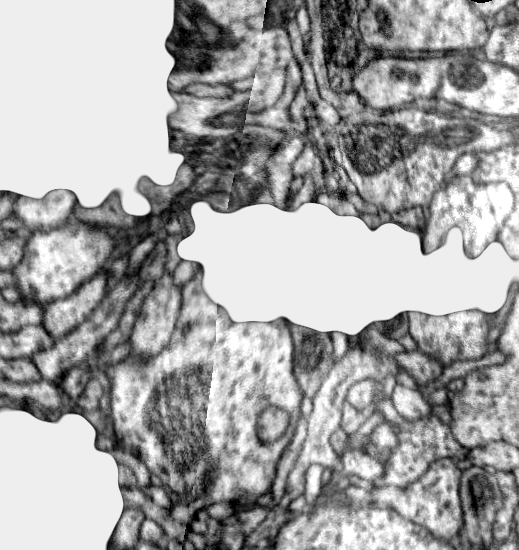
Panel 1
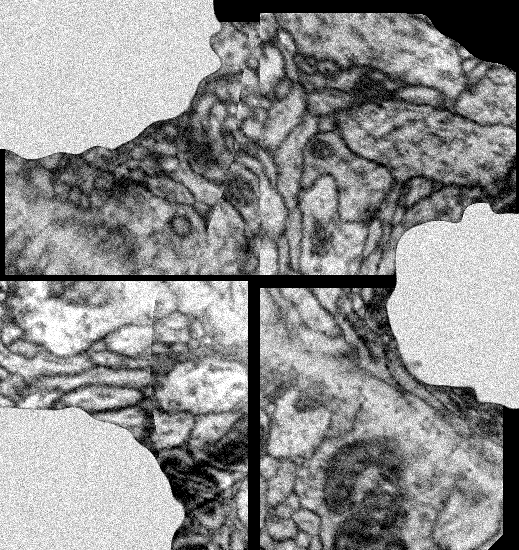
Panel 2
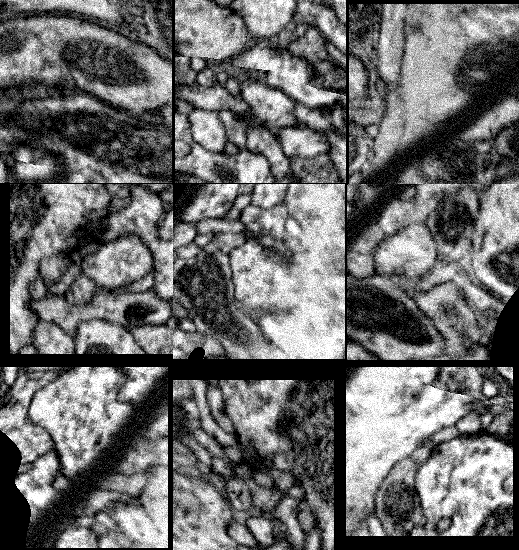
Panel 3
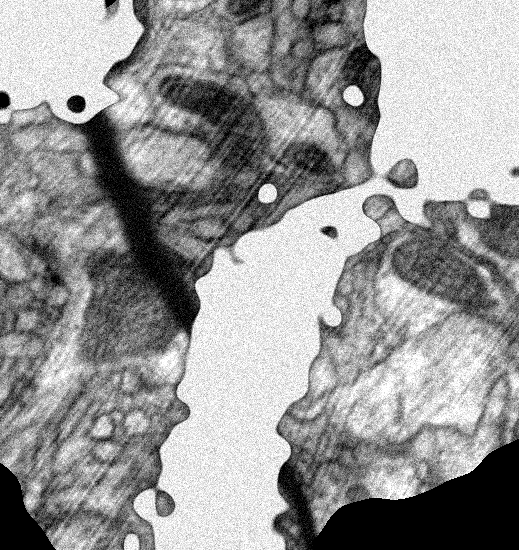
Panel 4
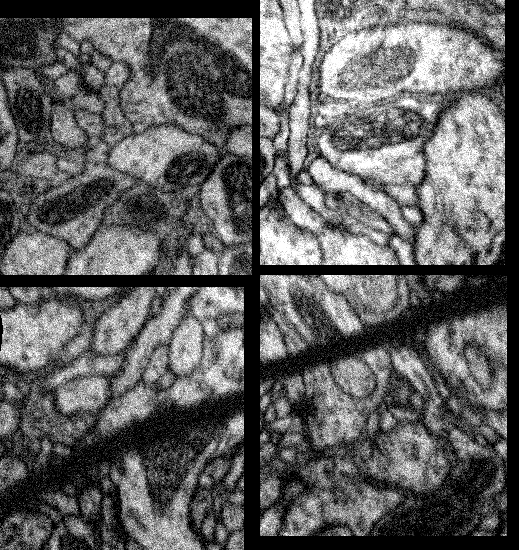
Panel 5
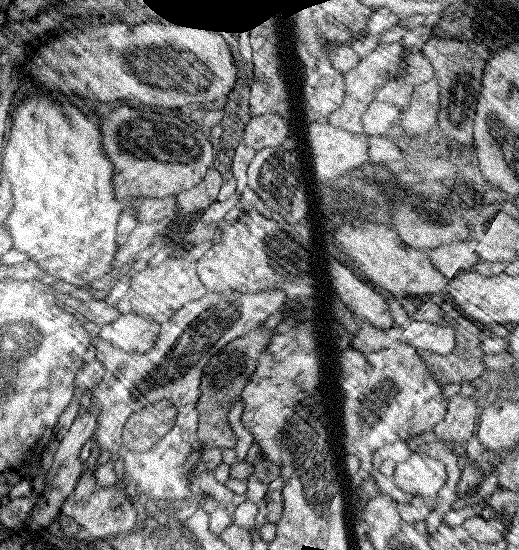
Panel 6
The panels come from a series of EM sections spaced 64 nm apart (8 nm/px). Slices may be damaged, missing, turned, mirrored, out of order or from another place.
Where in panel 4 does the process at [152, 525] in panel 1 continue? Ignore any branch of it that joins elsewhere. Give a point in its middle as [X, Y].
[20, 345]

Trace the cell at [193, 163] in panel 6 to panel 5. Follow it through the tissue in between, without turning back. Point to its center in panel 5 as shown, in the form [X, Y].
[376, 142]

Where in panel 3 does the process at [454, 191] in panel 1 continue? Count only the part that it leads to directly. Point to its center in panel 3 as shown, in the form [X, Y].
[95, 435]

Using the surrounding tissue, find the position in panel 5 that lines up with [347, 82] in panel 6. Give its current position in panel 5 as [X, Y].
[120, 90]

